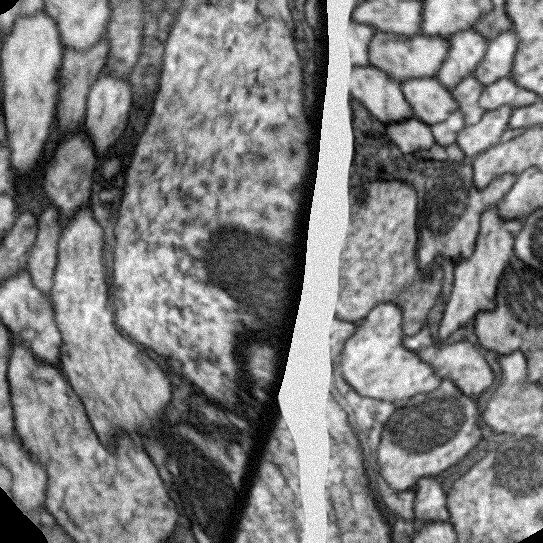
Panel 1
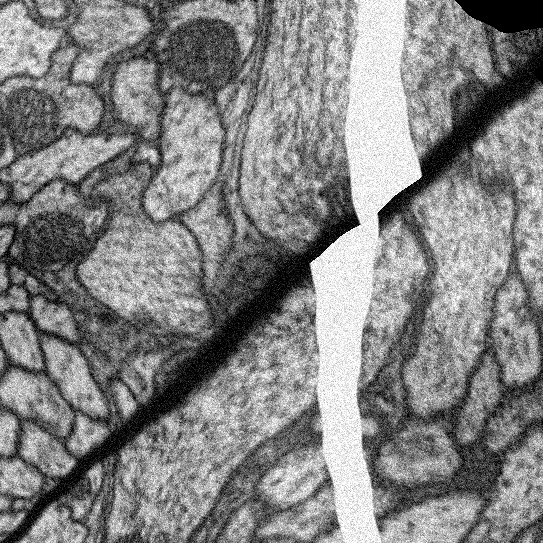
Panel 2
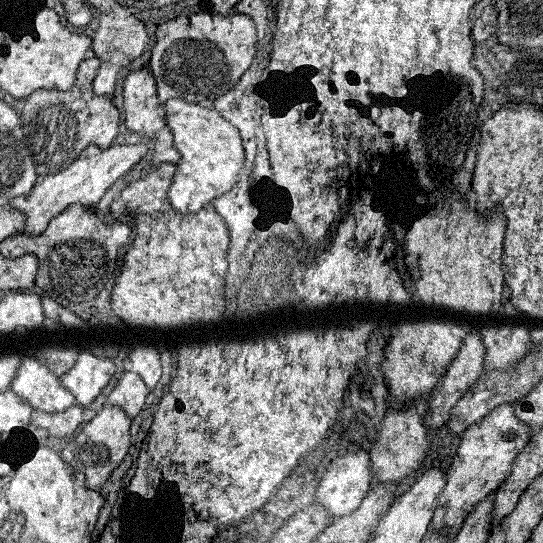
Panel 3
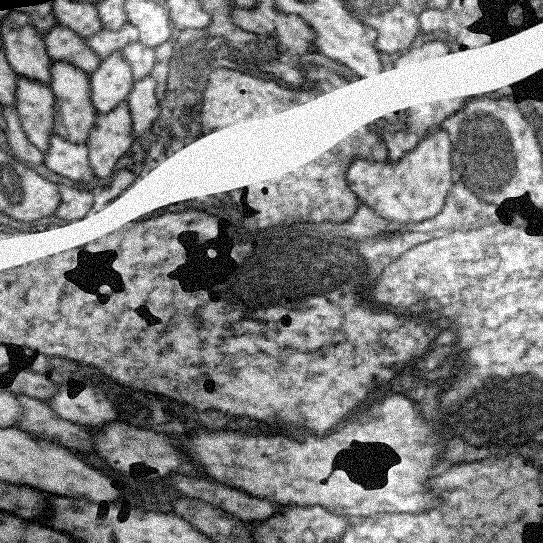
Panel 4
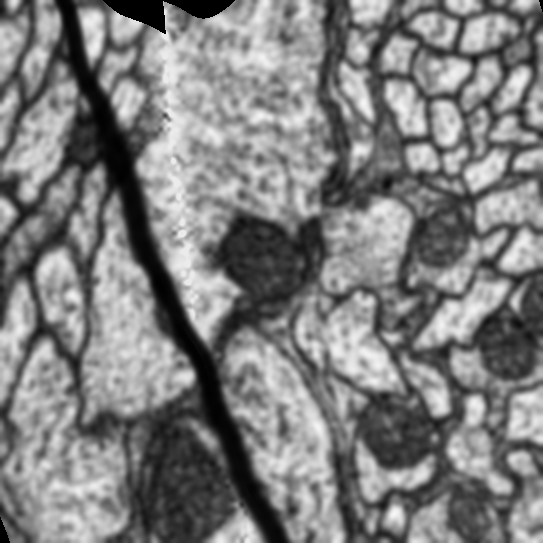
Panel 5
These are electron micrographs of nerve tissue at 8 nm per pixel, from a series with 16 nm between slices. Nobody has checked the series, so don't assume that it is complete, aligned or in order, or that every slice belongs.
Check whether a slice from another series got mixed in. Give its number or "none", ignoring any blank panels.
none

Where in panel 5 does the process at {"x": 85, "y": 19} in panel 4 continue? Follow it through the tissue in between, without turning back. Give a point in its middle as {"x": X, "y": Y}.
{"x": 508, "y": 96}

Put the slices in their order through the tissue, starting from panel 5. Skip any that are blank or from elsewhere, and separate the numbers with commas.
5, 2, 1, 3, 4

